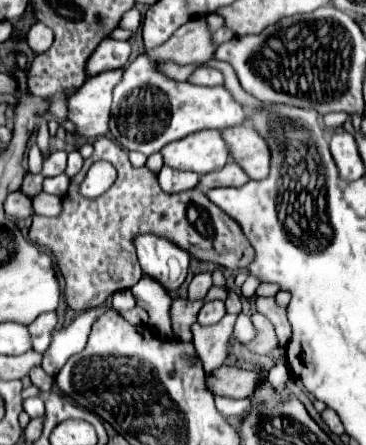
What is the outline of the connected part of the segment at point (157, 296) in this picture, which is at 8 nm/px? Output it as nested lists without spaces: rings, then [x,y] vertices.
[[[143,276],[133,288],[131,288],[135,300],[139,306],[143,306],[149,314],[149,326],[157,330],[157,334],[163,340],[175,340],[175,332],[171,326],[171,296],[169,292],[155,282],[151,276]]]

